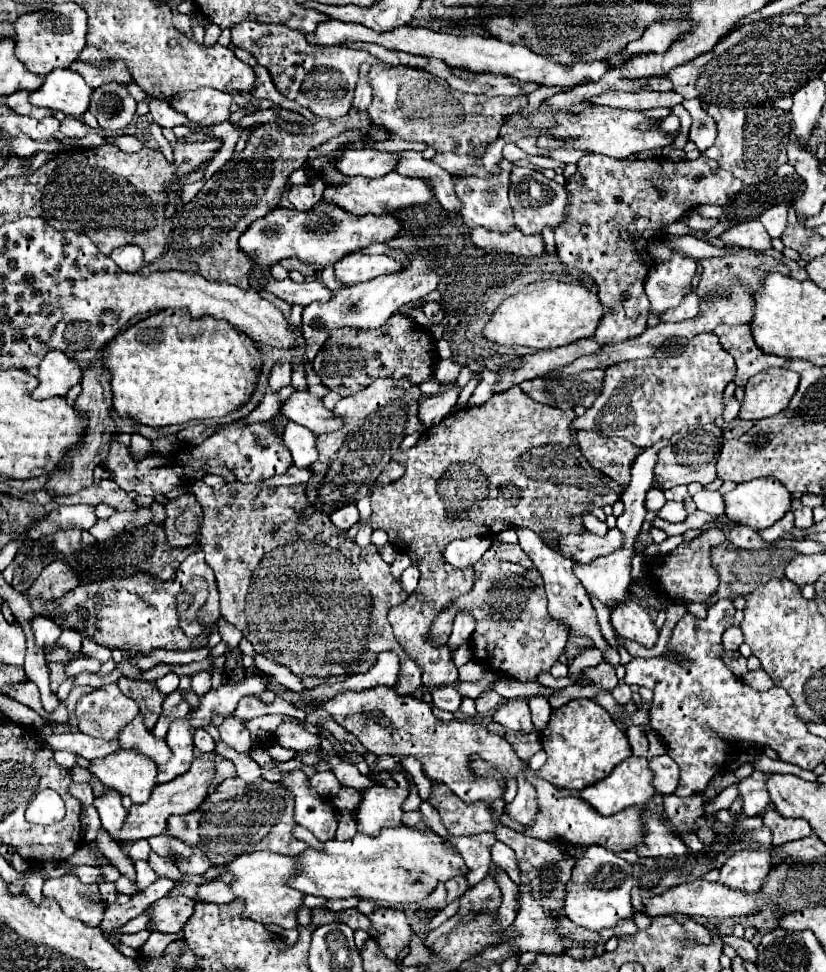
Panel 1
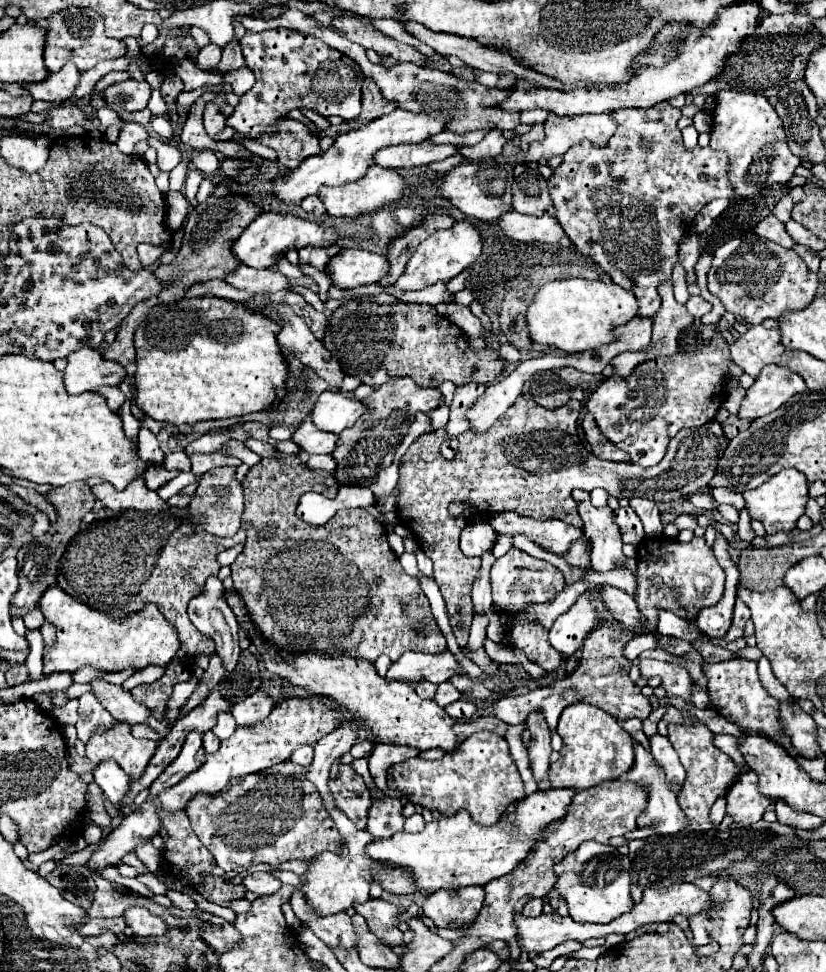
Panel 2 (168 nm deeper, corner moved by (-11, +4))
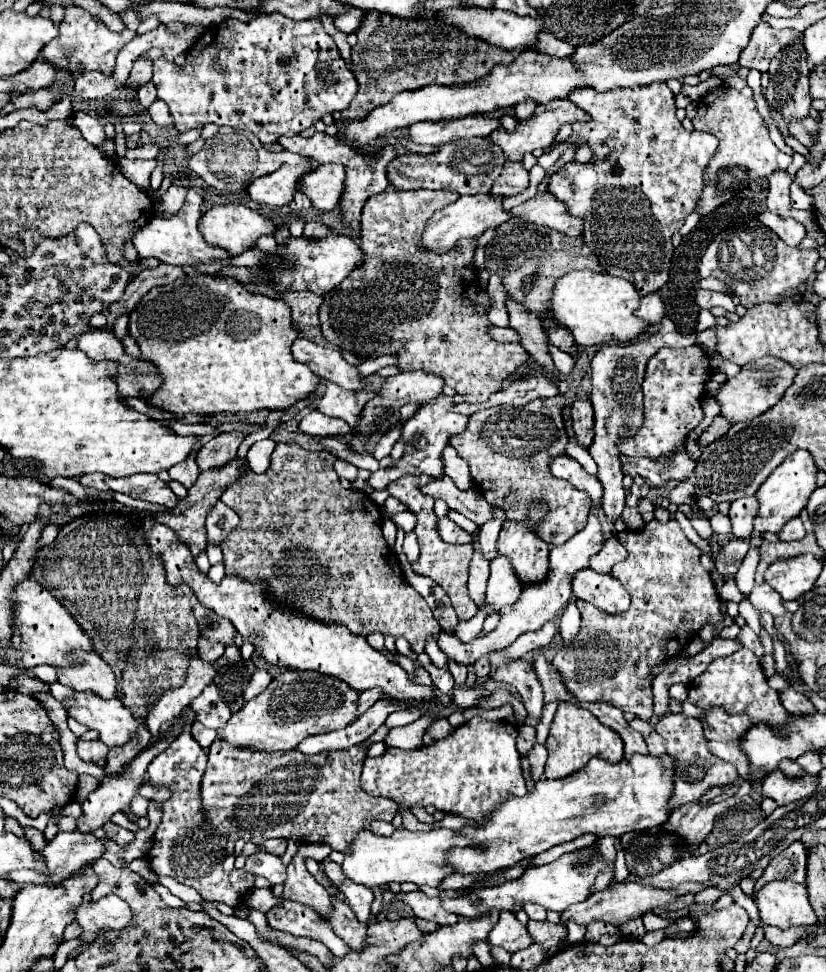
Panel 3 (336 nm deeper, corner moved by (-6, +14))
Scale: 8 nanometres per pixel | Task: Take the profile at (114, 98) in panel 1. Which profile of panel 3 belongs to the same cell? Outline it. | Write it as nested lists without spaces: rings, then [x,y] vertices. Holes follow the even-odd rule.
[[[140,56],[136,62],[134,62],[134,68],[130,72],[130,78],[136,80],[138,84],[144,84],[148,80],[152,80],[152,60],[146,58],[146,56]]]

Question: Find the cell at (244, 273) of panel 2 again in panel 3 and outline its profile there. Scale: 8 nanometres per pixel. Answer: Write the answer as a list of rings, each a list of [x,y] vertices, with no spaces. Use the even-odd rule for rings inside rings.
[[[188,190],[186,194],[186,202],[180,208],[180,212],[176,216],[168,216],[168,218],[152,218],[146,226],[142,226],[132,242],[138,250],[140,256],[144,258],[158,258],[164,264],[190,264],[196,266],[200,262],[214,262],[214,260],[226,260],[230,258],[228,252],[224,252],[222,248],[214,248],[208,246],[206,240],[202,238],[200,230],[198,230],[198,220],[202,216],[202,198],[196,194],[196,190]],[[146,230],[146,234],[144,234]],[[146,238],[146,240],[144,240]]]

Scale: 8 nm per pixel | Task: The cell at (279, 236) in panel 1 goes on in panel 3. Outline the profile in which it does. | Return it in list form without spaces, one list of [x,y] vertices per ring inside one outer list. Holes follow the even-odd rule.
[[[228,204],[228,206],[212,206],[210,210],[206,210],[200,218],[200,232],[204,236],[204,240],[210,246],[218,246],[226,252],[230,252],[230,256],[238,256],[244,250],[250,250],[256,246],[256,240],[264,234],[274,234],[276,226],[272,224],[272,220],[268,220],[266,216],[258,214],[256,210],[250,210],[248,206],[242,204]]]

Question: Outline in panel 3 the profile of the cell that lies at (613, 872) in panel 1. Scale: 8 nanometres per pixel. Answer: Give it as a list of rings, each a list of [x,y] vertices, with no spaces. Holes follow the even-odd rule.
[[[580,848],[572,854],[564,854],[562,858],[546,864],[546,866],[534,866],[534,868],[526,868],[522,872],[522,876],[518,880],[508,880],[496,886],[480,886],[480,888],[472,888],[466,892],[456,892],[456,890],[442,890],[440,888],[440,900],[442,900],[442,908],[456,914],[456,916],[464,916],[464,918],[480,918],[490,914],[492,910],[514,910],[514,906],[524,906],[528,902],[540,904],[548,910],[556,910],[556,912],[564,912],[568,910],[572,904],[584,902],[590,896],[590,886],[594,884],[594,878],[598,872],[602,872],[606,868],[606,862],[602,858],[602,854],[594,848]]]

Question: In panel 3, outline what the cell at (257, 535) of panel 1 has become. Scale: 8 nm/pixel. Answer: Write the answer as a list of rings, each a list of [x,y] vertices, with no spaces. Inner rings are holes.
[[[278,444],[274,454],[272,454],[272,466],[270,466],[270,470],[266,474],[254,474],[250,470],[250,472],[246,472],[246,476],[242,476],[242,480],[238,480],[238,484],[230,486],[222,494],[222,502],[226,506],[230,506],[240,516],[240,524],[234,528],[234,532],[230,532],[220,542],[220,548],[222,548],[222,554],[224,554],[226,574],[242,576],[244,580],[250,580],[250,582],[262,580],[262,582],[268,584],[272,598],[282,602],[282,604],[286,604],[286,606],[290,606],[294,612],[300,612],[300,614],[306,614],[306,616],[312,616],[312,618],[324,620],[324,622],[344,624],[352,634],[368,636],[372,632],[382,632],[384,636],[392,636],[392,638],[404,636],[410,642],[410,646],[414,648],[414,652],[420,654],[420,652],[424,652],[426,636],[434,636],[436,638],[442,632],[442,628],[434,620],[432,610],[428,608],[426,600],[410,584],[406,584],[396,554],[386,546],[386,542],[382,538],[382,530],[380,530],[380,526],[382,526],[382,512],[378,512],[378,506],[366,494],[342,488],[342,484],[338,480],[338,474],[334,472],[334,462],[336,462],[336,456],[330,454],[330,452],[310,452],[310,450],[304,450],[304,448],[294,446],[294,444]]]

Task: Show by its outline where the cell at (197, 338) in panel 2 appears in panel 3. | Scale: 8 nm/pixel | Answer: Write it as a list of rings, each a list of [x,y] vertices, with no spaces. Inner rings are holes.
[[[198,274],[194,278],[190,276],[182,276],[178,280],[174,280],[172,284],[166,286],[156,286],[152,288],[140,302],[138,306],[130,312],[130,324],[128,324],[128,332],[130,336],[138,342],[140,350],[142,350],[142,360],[150,360],[156,364],[156,368],[160,370],[160,374],[164,376],[164,384],[158,392],[154,392],[154,398],[148,396],[150,404],[156,408],[162,408],[166,412],[184,416],[184,414],[202,414],[202,416],[212,416],[212,414],[220,414],[220,412],[256,412],[256,410],[286,410],[290,408],[294,402],[308,398],[320,378],[316,374],[312,374],[312,370],[304,364],[294,362],[292,358],[292,344],[296,338],[300,338],[300,332],[296,330],[296,326],[292,324],[292,310],[290,306],[280,300],[280,298],[270,298],[258,292],[250,292],[246,290],[236,278],[218,278],[218,276],[208,276],[208,274]]]

